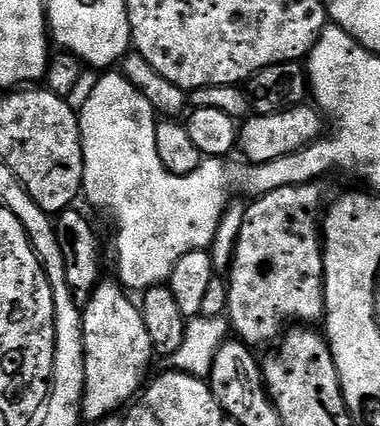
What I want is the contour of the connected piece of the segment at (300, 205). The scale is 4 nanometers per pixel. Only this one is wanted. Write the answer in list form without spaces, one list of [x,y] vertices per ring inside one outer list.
[[[316,182],[305,186],[287,186],[266,192],[247,203],[248,211],[236,234],[236,251],[232,254],[232,271],[226,274],[228,309],[226,317],[239,341],[259,348],[263,342],[275,343],[286,327],[297,318],[300,324],[316,324],[324,317],[324,247],[322,215],[326,210],[324,190]]]

